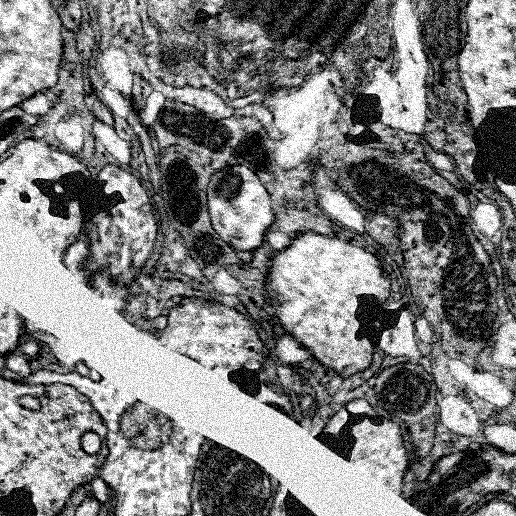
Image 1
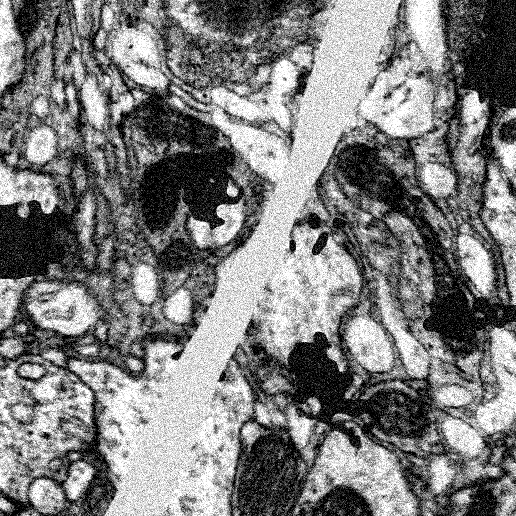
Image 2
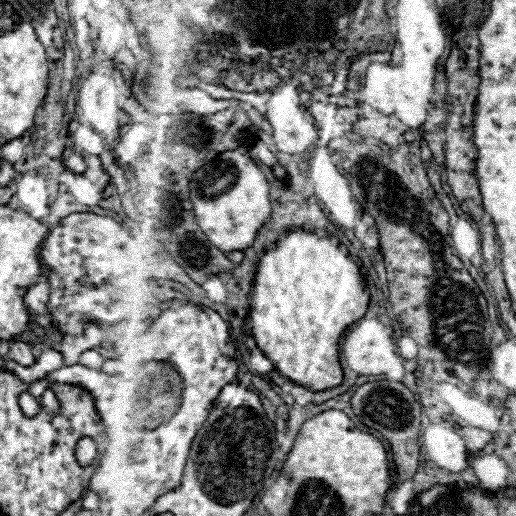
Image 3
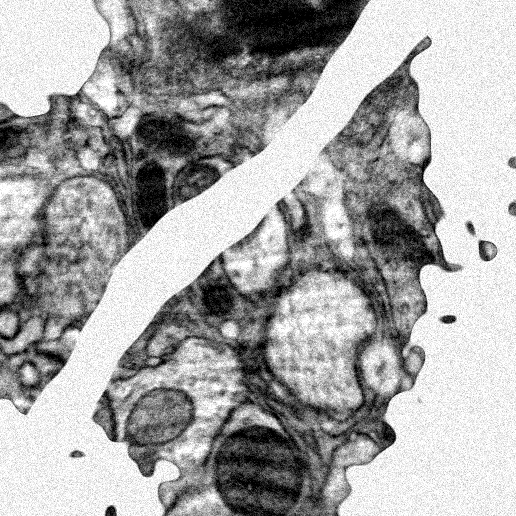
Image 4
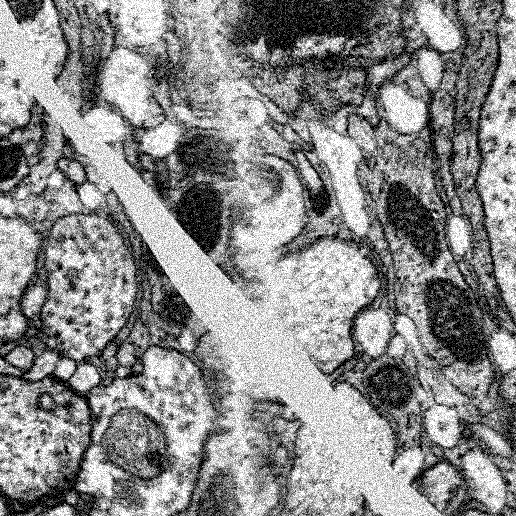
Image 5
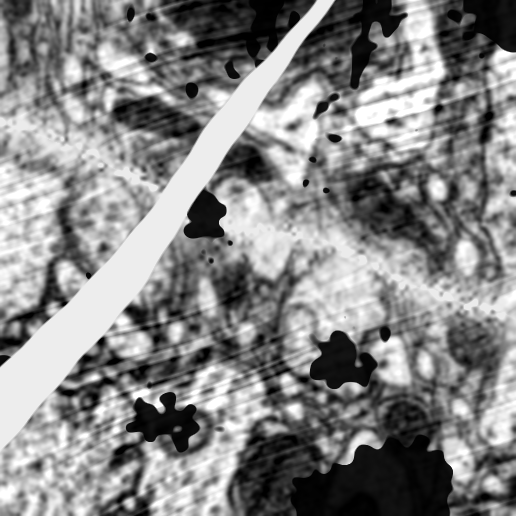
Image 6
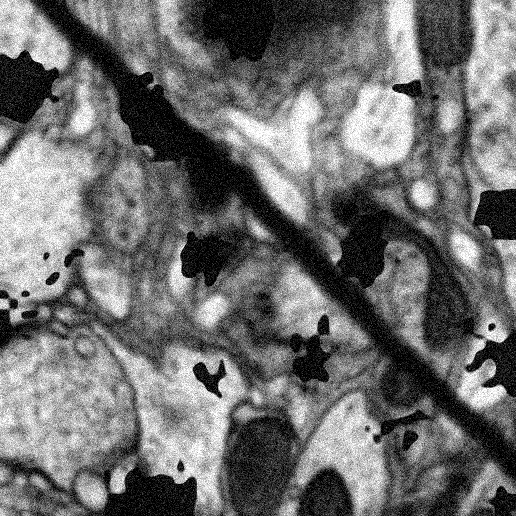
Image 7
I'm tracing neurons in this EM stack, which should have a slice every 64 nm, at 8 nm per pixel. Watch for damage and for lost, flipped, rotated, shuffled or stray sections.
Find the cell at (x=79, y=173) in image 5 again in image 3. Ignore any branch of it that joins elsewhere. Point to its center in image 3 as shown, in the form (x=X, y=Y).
(x=73, y=161)

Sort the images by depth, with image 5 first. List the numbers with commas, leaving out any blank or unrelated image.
5, 4, 3, 1, 6, 7, 2

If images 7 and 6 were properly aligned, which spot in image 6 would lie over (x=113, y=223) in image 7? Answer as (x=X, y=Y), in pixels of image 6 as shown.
(x=93, y=237)

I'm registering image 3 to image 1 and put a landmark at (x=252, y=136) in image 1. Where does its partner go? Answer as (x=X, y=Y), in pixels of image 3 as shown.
(x=243, y=126)

